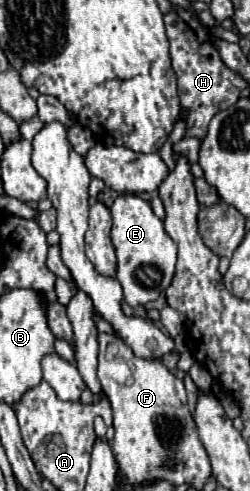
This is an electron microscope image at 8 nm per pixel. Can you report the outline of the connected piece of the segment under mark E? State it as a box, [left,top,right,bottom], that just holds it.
[110,195,176,307]

